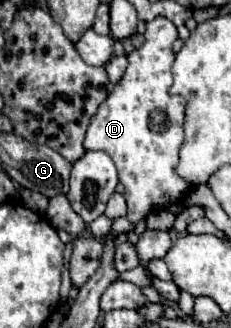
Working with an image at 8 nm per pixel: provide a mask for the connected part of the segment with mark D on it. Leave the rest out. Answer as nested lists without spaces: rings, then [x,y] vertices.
[[[156,17],[146,25],[144,37],[142,47],[126,55],[128,67],[122,79],[90,117],[84,137],[86,151],[104,151],[112,157],[118,169],[118,179],[124,185],[124,197],[128,203],[126,217],[132,225],[148,213],[180,201],[180,197],[184,197],[190,189],[190,185],[174,173],[174,167],[178,165],[178,151],[184,141],[186,117],[186,99],[170,95],[168,91],[172,85],[170,69],[176,59],[172,45],[178,39],[178,31],[172,21]]]

